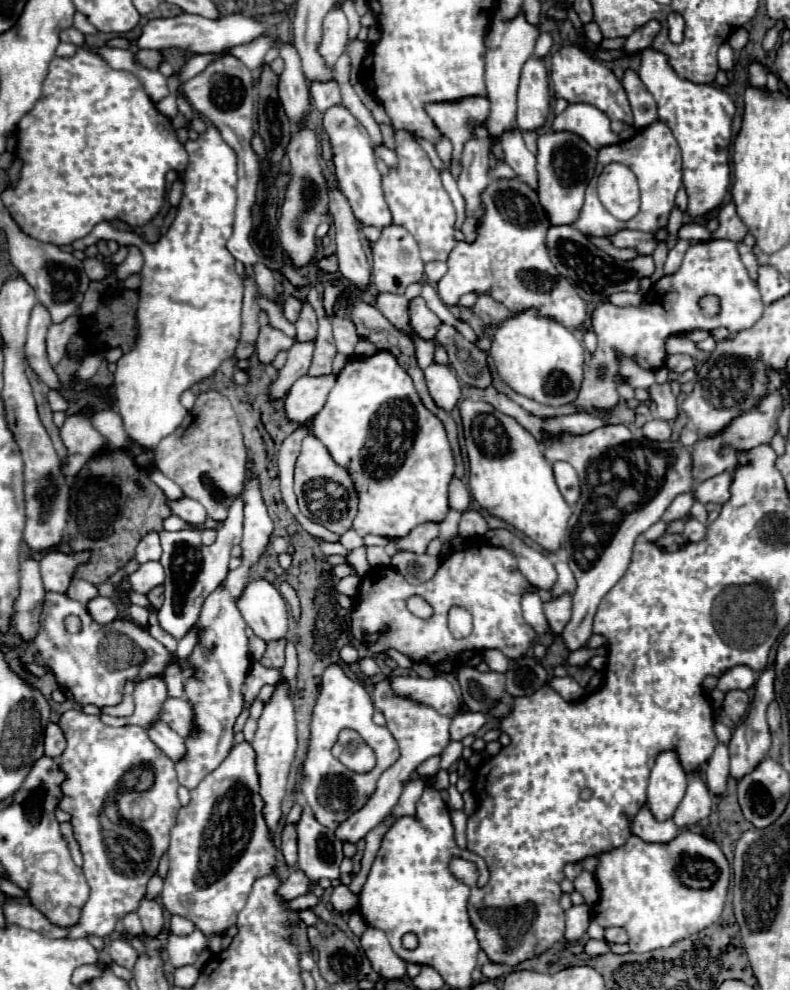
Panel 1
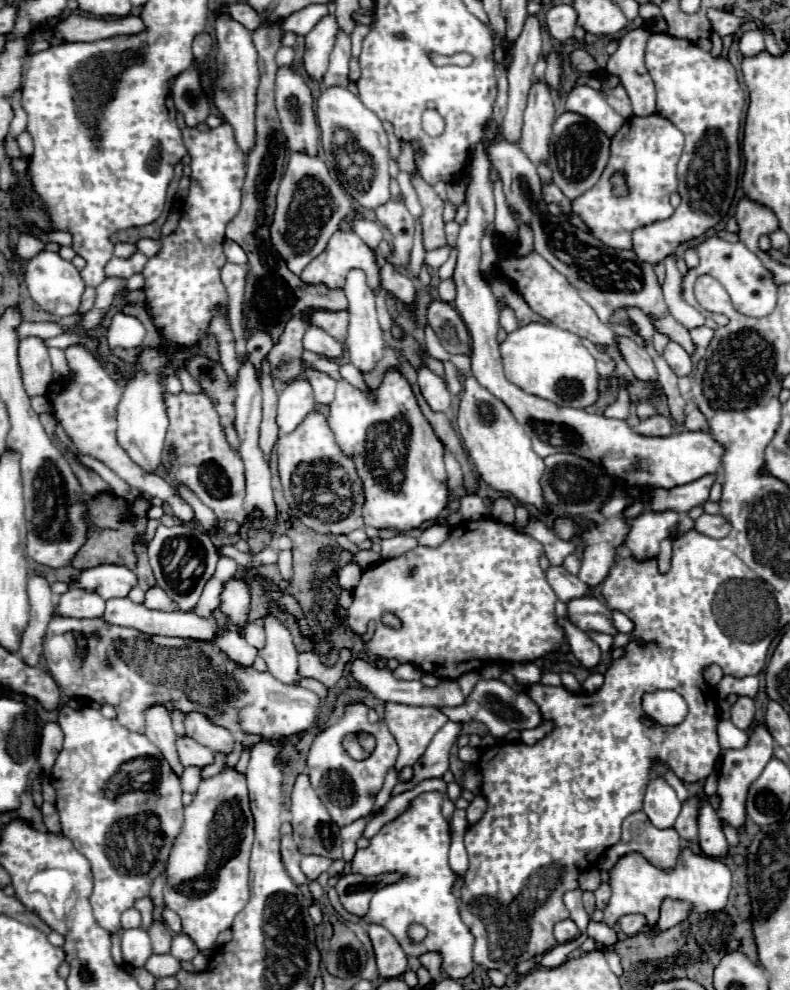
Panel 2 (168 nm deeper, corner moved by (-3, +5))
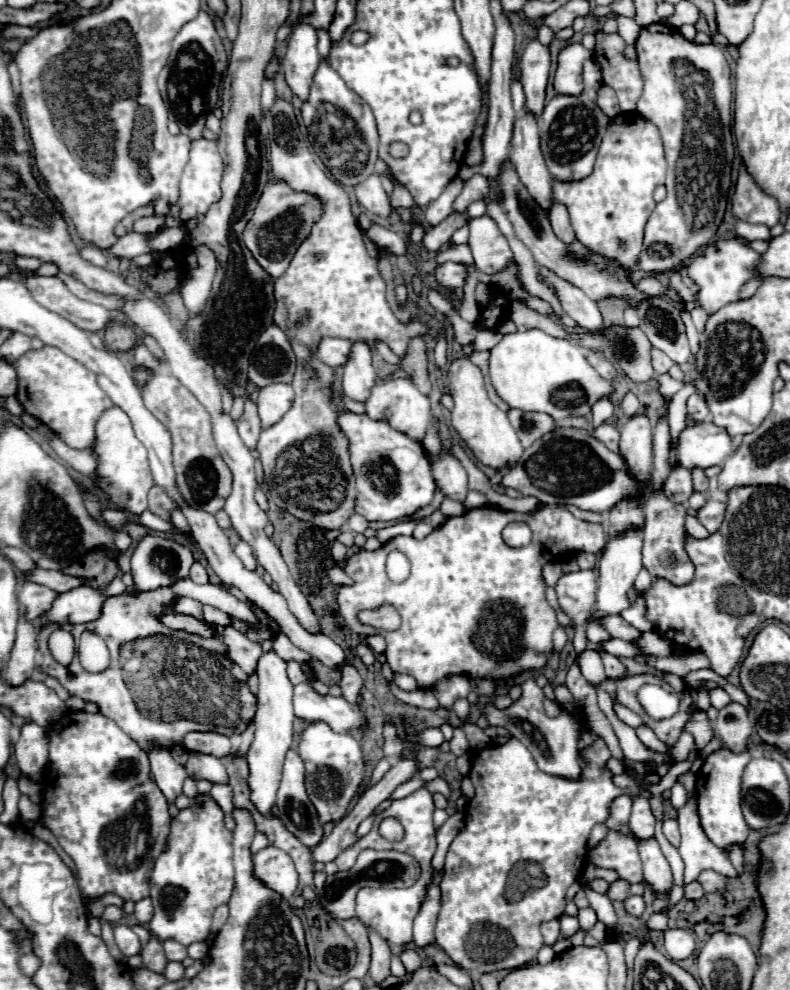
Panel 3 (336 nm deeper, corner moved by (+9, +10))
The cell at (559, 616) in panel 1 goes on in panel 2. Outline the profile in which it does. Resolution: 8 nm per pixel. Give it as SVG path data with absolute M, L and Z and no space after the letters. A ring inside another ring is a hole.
M582 597L568 603L568 619L582 631L600 631L608 635L618 635L612 621L612 611L596 597Z

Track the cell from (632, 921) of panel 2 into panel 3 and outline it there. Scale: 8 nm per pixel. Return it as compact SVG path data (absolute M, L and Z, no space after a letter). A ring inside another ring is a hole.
M630 896L626 902L624 902L624 910L632 916L640 916L644 912L644 898L642 896Z

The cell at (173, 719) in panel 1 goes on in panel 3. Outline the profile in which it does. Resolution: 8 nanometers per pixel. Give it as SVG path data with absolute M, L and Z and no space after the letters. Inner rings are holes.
M188 732L188 736L184 736L184 748L190 752L194 750L202 754L212 754L216 758L224 758L232 752L230 738L218 732Z

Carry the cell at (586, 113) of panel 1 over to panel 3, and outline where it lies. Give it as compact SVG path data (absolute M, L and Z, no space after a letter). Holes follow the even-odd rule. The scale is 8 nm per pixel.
M582 44L566 46L558 56L558 68L554 74L554 88L564 96L580 96L582 86L582 62L590 58L592 52Z

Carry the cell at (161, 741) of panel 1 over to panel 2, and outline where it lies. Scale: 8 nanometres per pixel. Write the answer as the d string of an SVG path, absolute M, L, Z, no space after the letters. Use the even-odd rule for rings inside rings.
M190 737L178 739L176 745L178 745L178 755L180 755L180 761L182 761L184 767L188 767L188 765L204 767L204 765L214 763L214 753L208 747L192 741Z

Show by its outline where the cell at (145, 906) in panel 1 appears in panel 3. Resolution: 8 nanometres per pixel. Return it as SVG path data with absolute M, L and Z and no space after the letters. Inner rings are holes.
M150 938L148 944L144 944L142 952L142 962L144 962L144 968L148 970L154 970L154 972L164 972L164 966L166 966L166 956L164 956L164 948L162 948L162 942L158 938Z

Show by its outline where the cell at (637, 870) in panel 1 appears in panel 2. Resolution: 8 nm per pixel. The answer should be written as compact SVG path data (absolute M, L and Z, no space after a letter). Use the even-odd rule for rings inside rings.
M684 849L680 853L678 865L670 873L656 869L654 865L644 861L644 857L640 857L638 853L628 853L628 855L620 857L620 861L610 871L612 899L610 899L608 907L604 909L604 923L608 927L614 927L622 915L642 913L648 919L648 927L652 927L658 921L660 903L666 897L690 901L694 905L696 913L720 911L720 909L724 909L724 905L728 901L730 885L732 885L732 875L720 859L694 855L690 849Z

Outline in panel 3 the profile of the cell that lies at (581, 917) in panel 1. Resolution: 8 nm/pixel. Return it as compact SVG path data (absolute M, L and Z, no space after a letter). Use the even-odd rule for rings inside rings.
M548 920L540 926L542 936L544 936L544 944L554 946L554 942L560 938L560 922L558 920Z

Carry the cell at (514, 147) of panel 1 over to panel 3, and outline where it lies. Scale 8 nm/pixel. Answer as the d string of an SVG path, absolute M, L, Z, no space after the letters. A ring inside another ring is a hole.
M556 200L552 202L550 210L548 210L550 222L552 222L552 230L556 232L558 238L562 238L564 242L572 242L574 240L574 230L570 224L570 216L568 216L568 208L564 208L564 204L558 204Z

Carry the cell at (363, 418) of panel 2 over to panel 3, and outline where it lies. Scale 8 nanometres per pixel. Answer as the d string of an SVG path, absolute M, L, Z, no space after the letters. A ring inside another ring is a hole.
M338 410L336 424L350 442L350 462L354 468L356 490L358 490L358 496L356 496L358 514L362 514L368 522L370 520L388 520L390 522L390 520L398 520L404 516L412 516L418 508L424 508L432 502L436 482L432 478L428 454L420 442L404 436L404 432L396 432L386 420L372 420L368 414L356 414L350 410Z

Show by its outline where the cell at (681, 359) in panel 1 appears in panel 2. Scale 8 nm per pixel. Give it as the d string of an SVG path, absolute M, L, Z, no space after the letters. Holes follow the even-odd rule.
M668 343L664 347L664 359L668 361L670 369L676 375L690 375L690 371L692 371L692 357L688 357L688 353L684 353L684 349L680 349L680 345Z

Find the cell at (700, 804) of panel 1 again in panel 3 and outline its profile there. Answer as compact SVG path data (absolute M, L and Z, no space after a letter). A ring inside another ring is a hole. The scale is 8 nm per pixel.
M664 818L664 822L662 822L662 832L664 832L664 836L670 840L670 844L672 846L680 846L680 832L678 832L678 820L674 820L674 818Z

